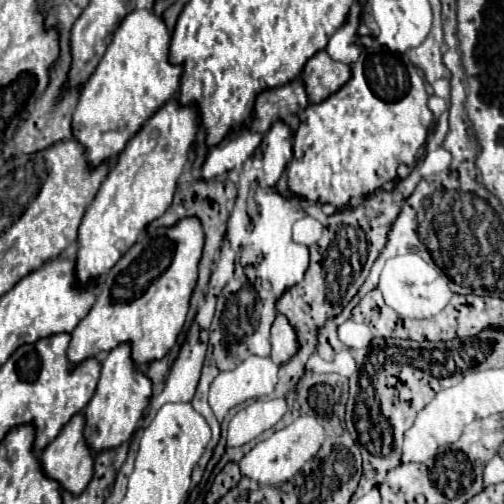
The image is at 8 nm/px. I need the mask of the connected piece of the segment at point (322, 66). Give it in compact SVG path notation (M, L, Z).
M321 51L307 61L301 79L305 81L309 101L321 103L351 79L351 67L333 61L325 51Z

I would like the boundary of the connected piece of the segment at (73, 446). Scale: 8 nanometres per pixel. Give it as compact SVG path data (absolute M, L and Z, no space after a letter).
M75 415L63 427L63 431L59 433L59 437L43 449L43 453L39 457L43 473L49 479L57 481L61 489L67 489L73 495L81 495L85 491L85 487L89 485L91 477L93 477L93 455L91 455L89 447L85 445L85 439L83 439L83 423L85 423L83 415Z

